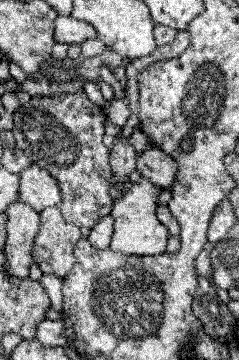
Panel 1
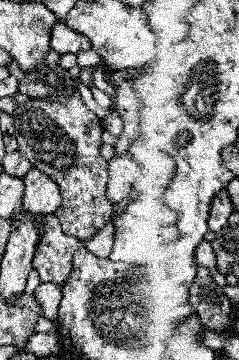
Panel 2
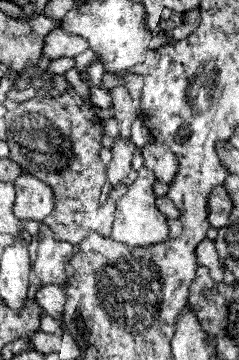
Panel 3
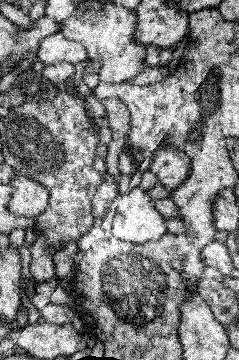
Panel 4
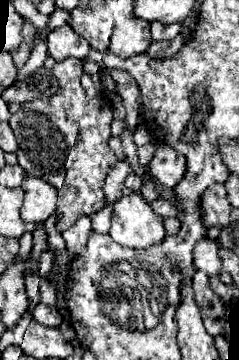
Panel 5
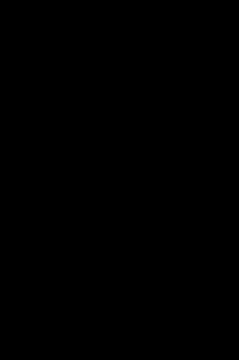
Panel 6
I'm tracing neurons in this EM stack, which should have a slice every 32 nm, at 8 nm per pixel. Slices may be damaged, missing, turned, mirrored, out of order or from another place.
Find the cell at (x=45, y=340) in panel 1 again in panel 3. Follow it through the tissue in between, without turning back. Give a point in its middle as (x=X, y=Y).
(x=49, y=345)

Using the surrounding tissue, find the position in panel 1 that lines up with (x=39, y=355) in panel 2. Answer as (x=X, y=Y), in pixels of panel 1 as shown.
(x=45, y=342)

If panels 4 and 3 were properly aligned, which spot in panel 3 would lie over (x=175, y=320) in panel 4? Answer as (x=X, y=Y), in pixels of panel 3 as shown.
(x=168, y=329)

